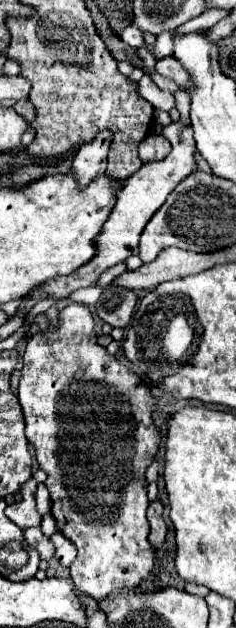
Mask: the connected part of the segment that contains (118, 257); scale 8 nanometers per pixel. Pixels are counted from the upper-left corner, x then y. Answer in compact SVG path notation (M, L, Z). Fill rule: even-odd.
M176 121L176 123L170 123L164 127L162 135L172 143L172 151L160 159L160 161L152 161L152 163L144 163L130 179L124 181L124 187L118 195L118 203L116 207L112 209L112 215L108 219L108 223L104 225L104 231L96 237L96 255L90 263L86 263L84 267L76 269L72 275L64 275L64 277L56 277L52 279L48 285L44 285L44 289L36 289L32 293L32 299L26 303L28 307L34 307L40 299L48 297L48 295L54 295L58 297L58 301L64 301L72 291L80 289L80 287L90 287L98 281L98 277L112 265L116 263L122 263L126 261L130 255L138 255L138 239L140 239L140 233L142 229L146 227L146 223L150 221L150 217L154 215L154 211L158 211L166 197L174 191L174 187L184 179L188 177L192 171L198 169L196 165L196 159L194 159L194 153L196 153L196 143L194 143L194 137L192 137L192 127L190 125L184 125L182 121Z

